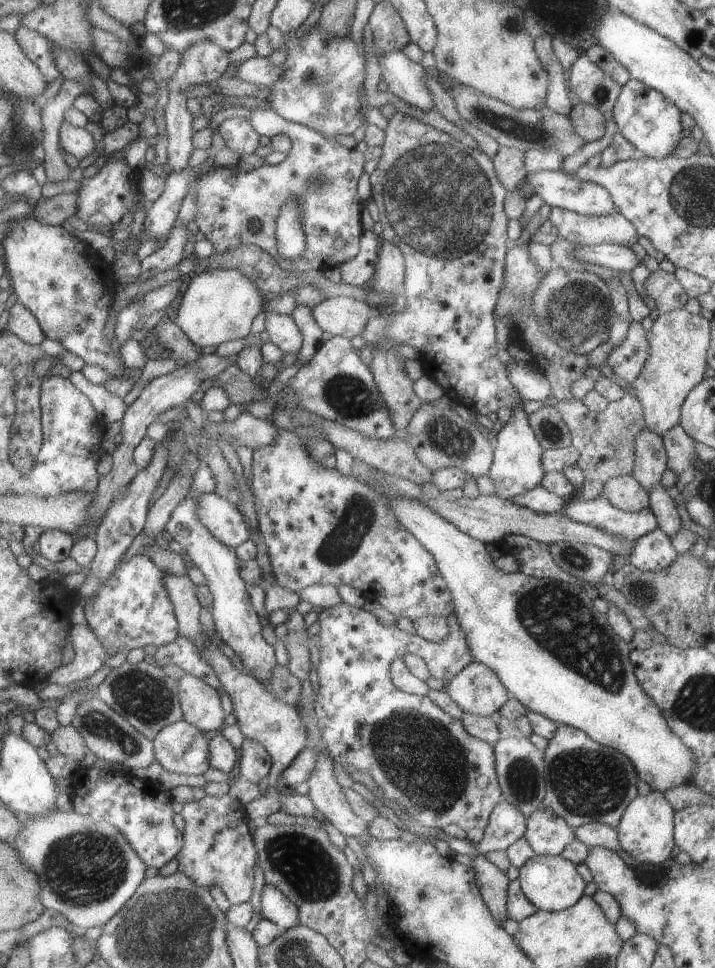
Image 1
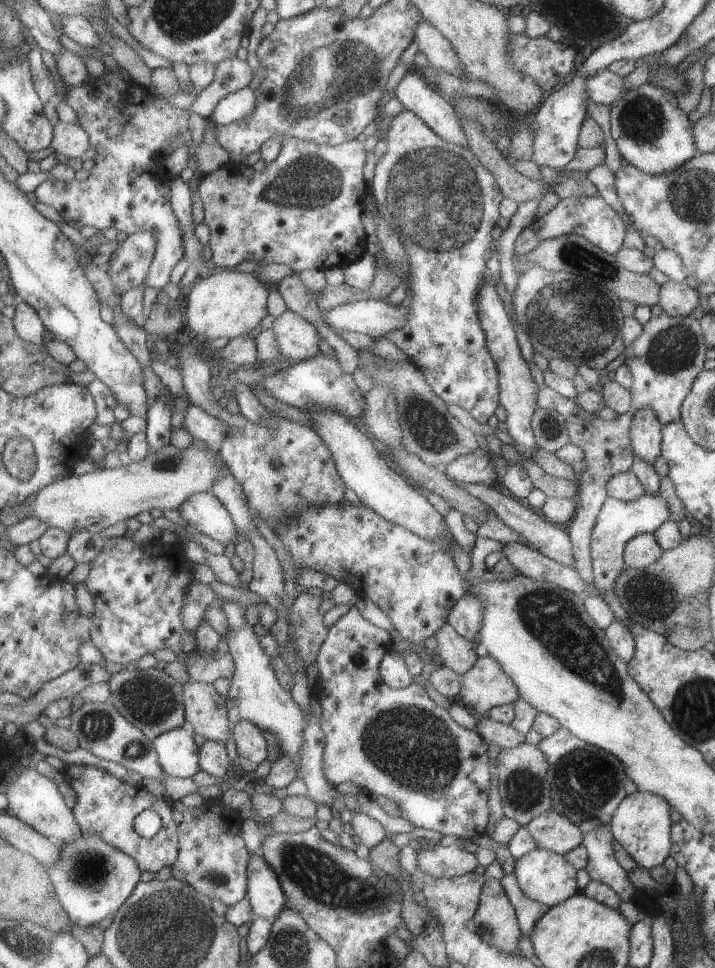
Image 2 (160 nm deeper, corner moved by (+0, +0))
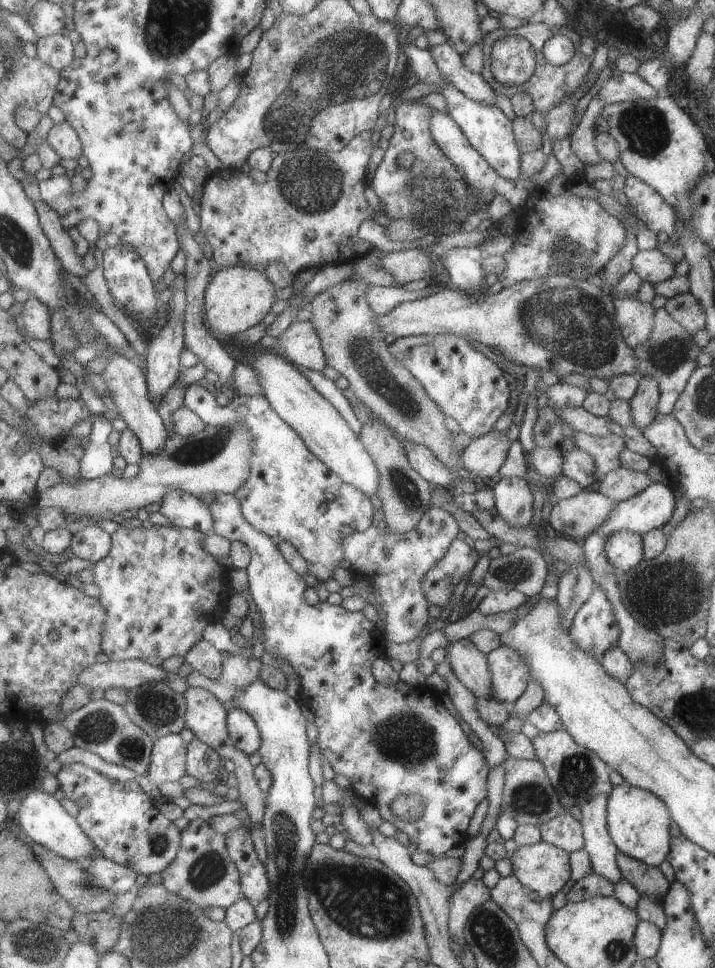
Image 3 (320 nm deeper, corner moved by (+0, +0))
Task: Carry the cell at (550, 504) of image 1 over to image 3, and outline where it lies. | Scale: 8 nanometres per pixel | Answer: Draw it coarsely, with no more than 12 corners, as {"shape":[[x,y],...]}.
{"shape":[[596,487],[557,501],[547,522],[582,542],[605,524],[613,500]]}

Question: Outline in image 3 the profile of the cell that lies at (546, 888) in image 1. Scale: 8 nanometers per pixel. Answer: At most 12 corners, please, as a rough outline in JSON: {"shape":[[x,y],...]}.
{"shape":[[546,841],[521,846],[514,876],[543,899],[573,878],[570,854]]}

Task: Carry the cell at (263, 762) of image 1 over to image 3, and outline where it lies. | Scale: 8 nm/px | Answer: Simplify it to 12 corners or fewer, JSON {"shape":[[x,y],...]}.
{"shape":[[231,709],[231,738],[247,756],[259,752],[263,736],[251,714]]}

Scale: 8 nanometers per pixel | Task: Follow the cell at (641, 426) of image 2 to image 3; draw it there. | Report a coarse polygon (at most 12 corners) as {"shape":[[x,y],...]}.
{"shape":[[640,376],[628,401],[631,420],[645,430],[657,414],[657,382]]}

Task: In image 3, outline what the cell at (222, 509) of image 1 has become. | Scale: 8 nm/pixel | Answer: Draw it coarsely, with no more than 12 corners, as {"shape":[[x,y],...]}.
{"shape":[[167,492],[160,513],[176,526],[215,534],[215,518],[199,497]]}

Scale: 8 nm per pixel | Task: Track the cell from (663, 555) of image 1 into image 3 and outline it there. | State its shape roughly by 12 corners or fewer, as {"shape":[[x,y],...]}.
{"shape":[[632,531],[605,538],[603,554],[619,573],[645,561],[643,538]]}

